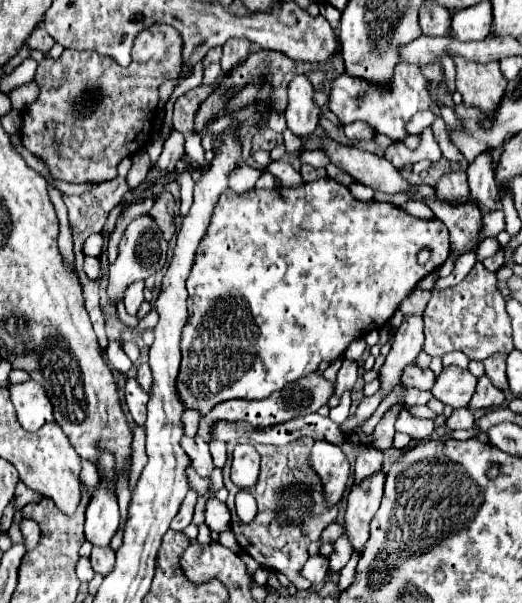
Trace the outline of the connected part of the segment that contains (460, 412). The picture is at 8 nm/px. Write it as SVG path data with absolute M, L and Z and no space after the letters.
M467 407L465 409L455 409L453 415L445 423L447 423L447 427L451 431L455 431L455 429L471 429L473 423L475 423L475 417L473 417L471 409L467 409Z

